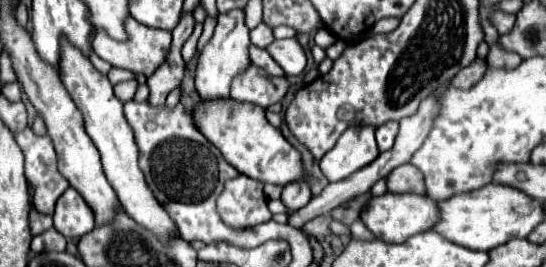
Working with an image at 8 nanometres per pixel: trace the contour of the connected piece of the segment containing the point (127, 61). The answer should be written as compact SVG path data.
M131 16L125 18L125 32L127 32L127 40L121 42L121 40L113 40L105 30L97 30L97 34L93 38L95 54L115 68L125 68L131 72L141 72L145 76L151 76L163 64L163 60L167 56L167 50L171 44L171 32L143 26Z

